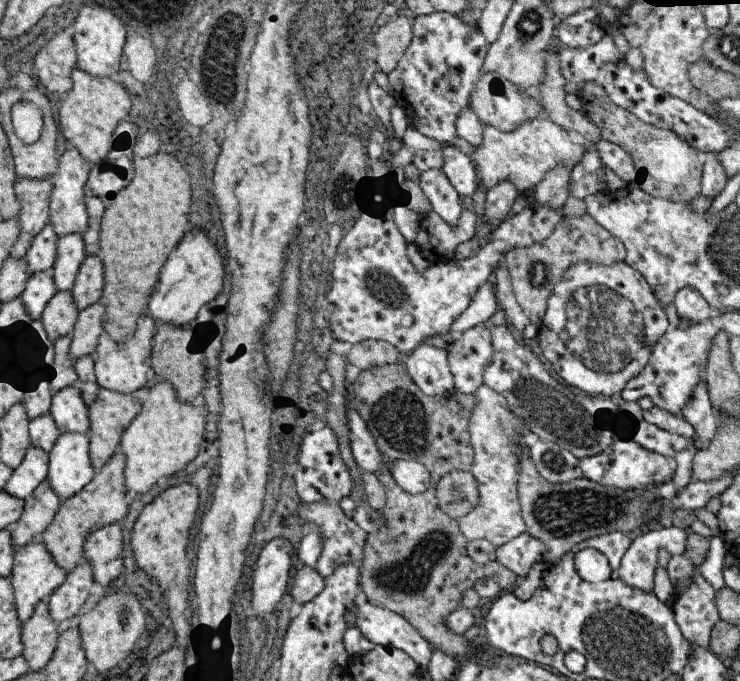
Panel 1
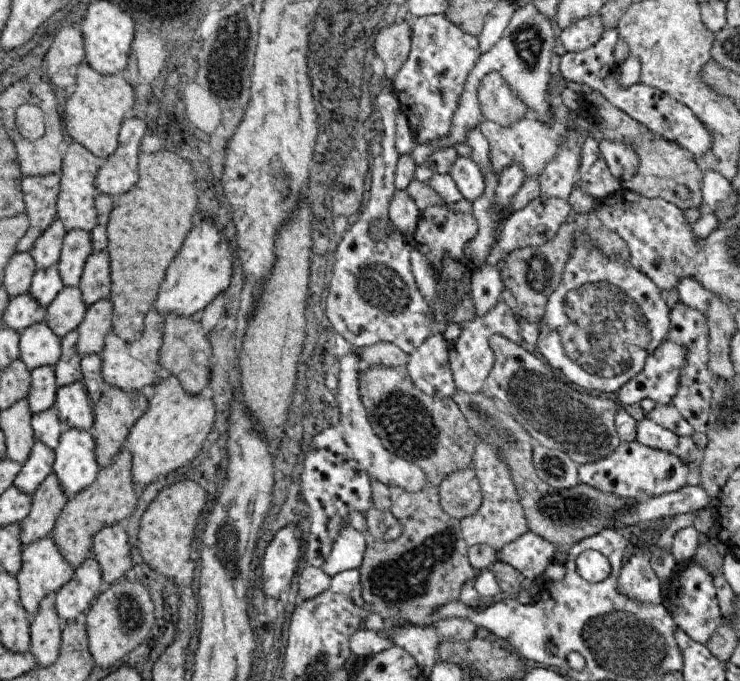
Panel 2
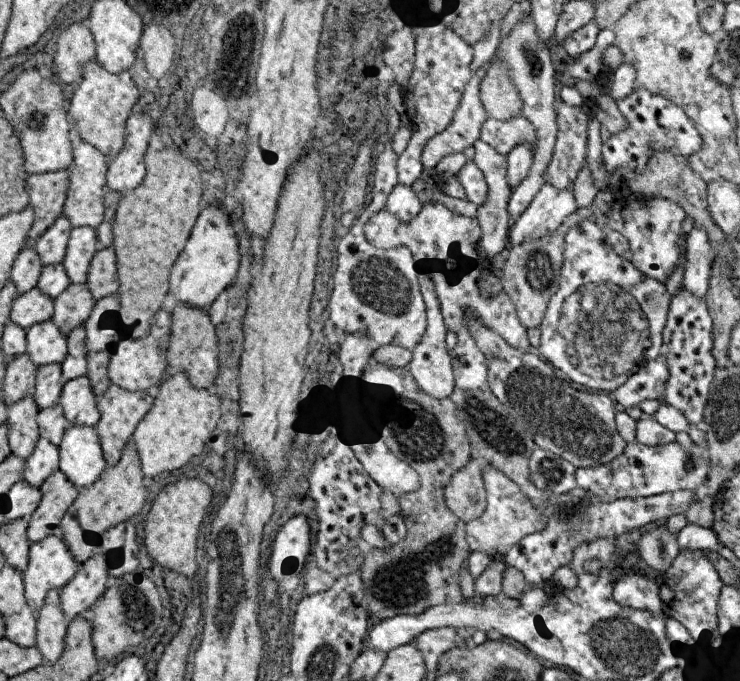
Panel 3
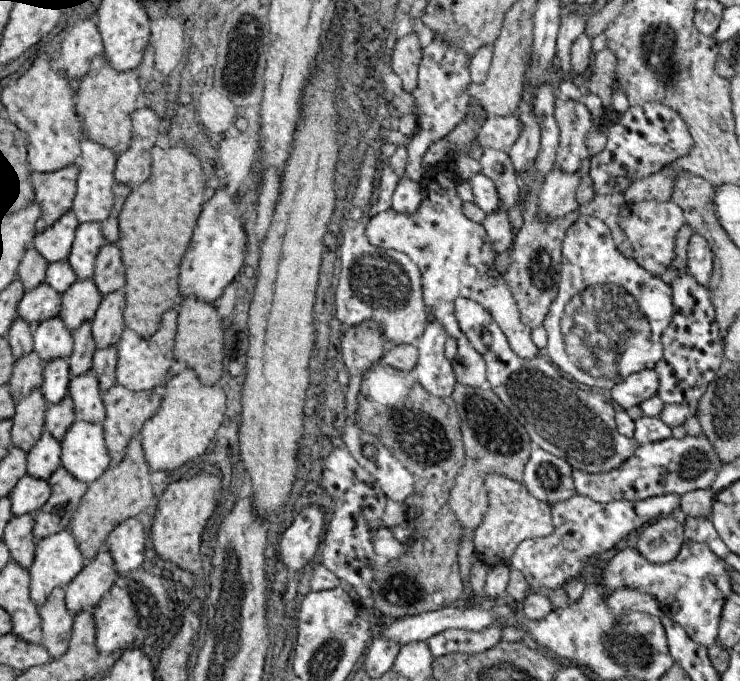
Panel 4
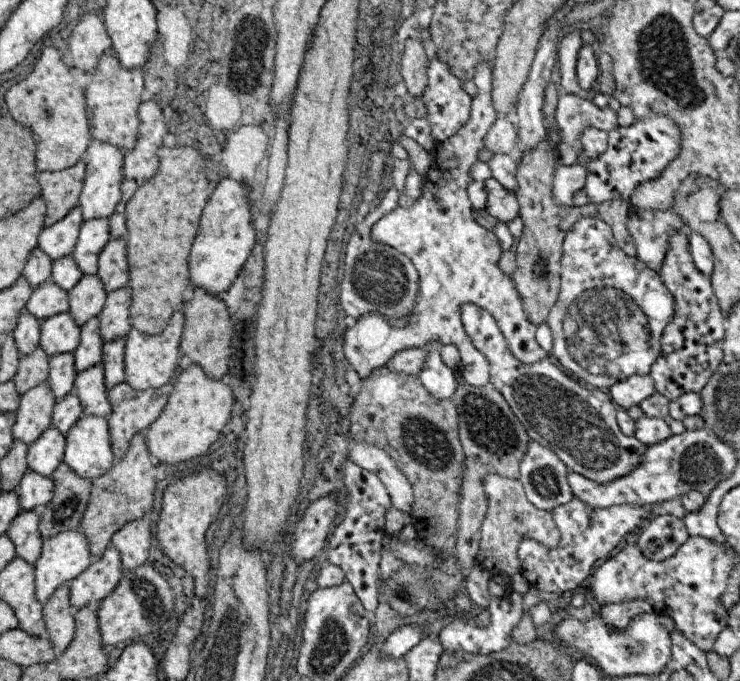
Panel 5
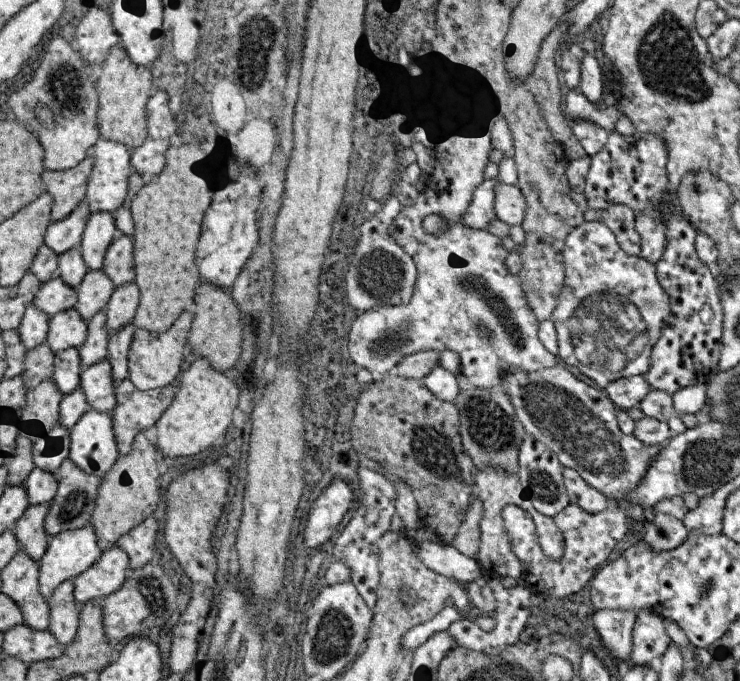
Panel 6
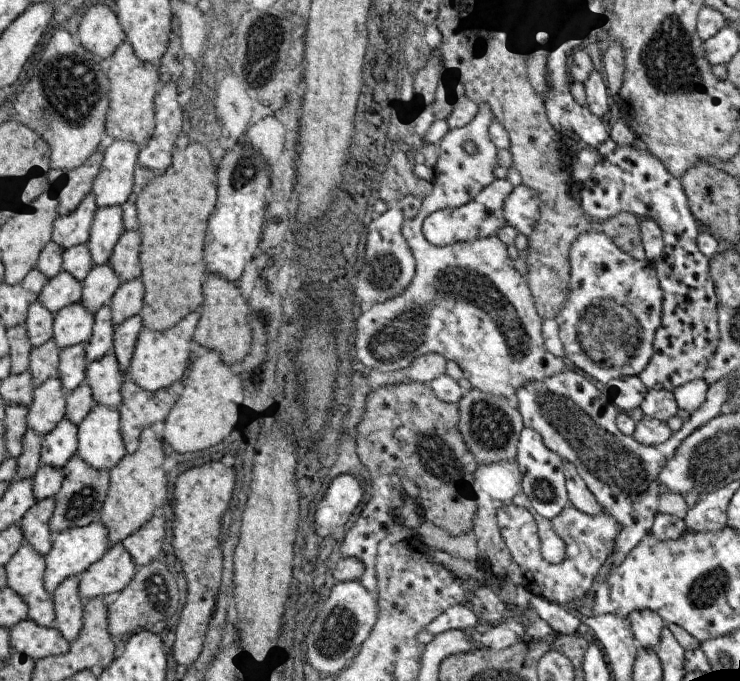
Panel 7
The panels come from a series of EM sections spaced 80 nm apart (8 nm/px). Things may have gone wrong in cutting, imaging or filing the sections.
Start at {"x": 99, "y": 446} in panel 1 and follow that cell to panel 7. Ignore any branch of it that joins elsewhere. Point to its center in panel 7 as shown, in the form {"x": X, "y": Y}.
{"x": 139, "y": 409}

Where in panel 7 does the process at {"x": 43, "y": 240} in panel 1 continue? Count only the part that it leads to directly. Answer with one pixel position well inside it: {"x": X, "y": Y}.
{"x": 71, "y": 231}

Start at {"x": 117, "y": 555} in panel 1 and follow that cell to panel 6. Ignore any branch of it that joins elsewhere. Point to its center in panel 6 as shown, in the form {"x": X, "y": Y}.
{"x": 140, "y": 544}

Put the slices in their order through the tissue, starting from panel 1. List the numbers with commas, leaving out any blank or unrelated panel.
1, 2, 3, 4, 5, 6, 7

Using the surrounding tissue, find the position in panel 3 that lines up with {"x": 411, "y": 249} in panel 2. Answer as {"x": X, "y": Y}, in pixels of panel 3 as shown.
{"x": 411, "y": 249}

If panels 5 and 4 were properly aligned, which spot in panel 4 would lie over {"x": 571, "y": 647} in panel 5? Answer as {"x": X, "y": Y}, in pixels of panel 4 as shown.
{"x": 571, "y": 647}

